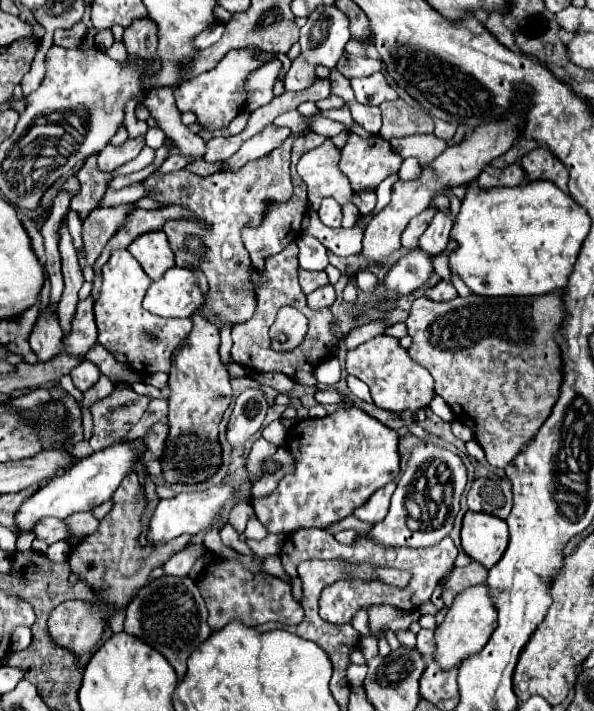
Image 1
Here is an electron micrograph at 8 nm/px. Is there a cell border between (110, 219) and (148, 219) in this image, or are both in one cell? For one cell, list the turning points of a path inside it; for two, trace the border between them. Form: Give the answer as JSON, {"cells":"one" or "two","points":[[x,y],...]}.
{"cells":"two","points":[[111,239],[113,235],[117,234],[117,231],[121,230],[121,227],[125,226],[129,215],[132,215],[133,211],[138,209]]}

